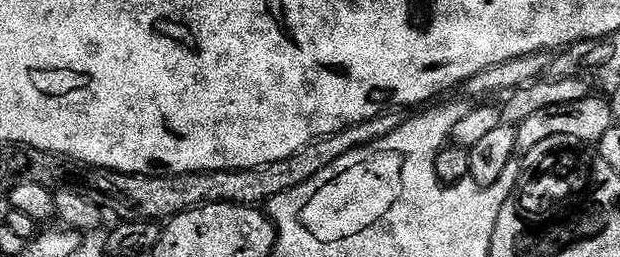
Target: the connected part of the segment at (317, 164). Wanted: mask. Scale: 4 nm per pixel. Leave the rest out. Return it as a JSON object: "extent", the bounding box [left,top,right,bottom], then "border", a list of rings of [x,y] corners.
{"extent":[80,110,403,222],"border":[[[387,110],[381,116],[365,120],[351,128],[345,128],[343,132],[328,134],[324,138],[308,142],[308,146],[296,150],[296,154],[288,158],[280,158],[280,162],[268,162],[264,166],[243,168],[241,172],[189,172],[179,176],[169,174],[133,176],[109,170],[90,170],[87,171],[86,181],[80,184],[80,188],[91,200],[101,202],[107,209],[110,207],[116,215],[122,216],[118,218],[123,221],[165,222],[181,212],[198,208],[202,204],[262,206],[272,198],[276,198],[276,194],[284,194],[284,190],[292,190],[308,182],[308,178],[316,178],[316,174],[320,174],[324,166],[332,166],[336,158],[344,158],[344,154],[392,134],[392,130],[402,125],[403,119],[401,111]]]}

